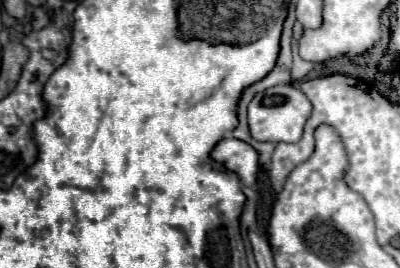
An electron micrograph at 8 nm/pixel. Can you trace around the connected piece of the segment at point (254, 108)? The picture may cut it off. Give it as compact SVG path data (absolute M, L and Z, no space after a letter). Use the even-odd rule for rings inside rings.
M293 84L273 86L265 92L259 92L249 104L249 130L251 136L259 142L297 142L303 134L303 126L311 116L311 102L307 96ZM263 102L277 102L275 106L265 106Z

